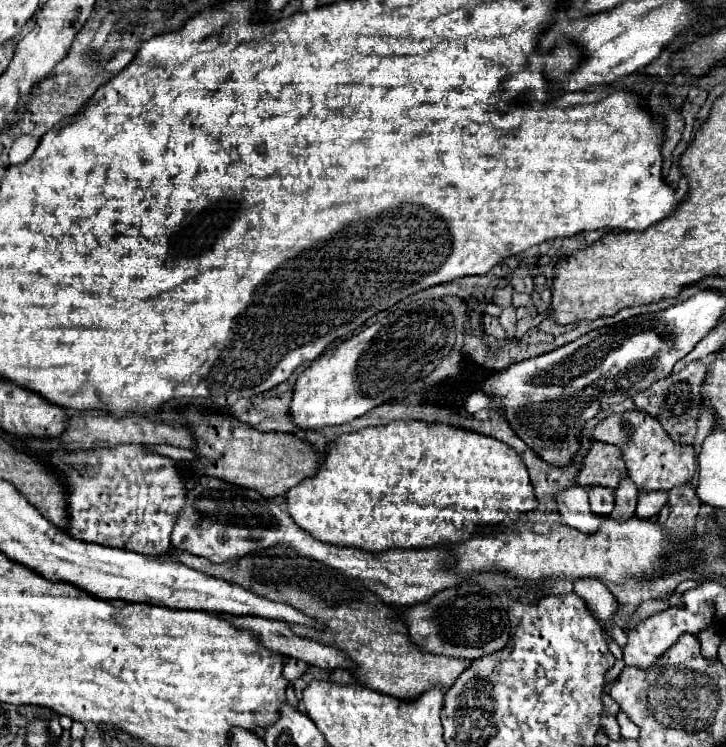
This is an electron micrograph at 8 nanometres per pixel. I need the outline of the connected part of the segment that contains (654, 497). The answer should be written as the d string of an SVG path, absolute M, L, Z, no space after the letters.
M639 492L639 502L637 502L637 516L651 518L659 514L659 510L667 504L667 492Z

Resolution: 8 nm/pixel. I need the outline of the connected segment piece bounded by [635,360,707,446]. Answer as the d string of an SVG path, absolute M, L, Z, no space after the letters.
M695 360L691 364L687 364L679 374L671 374L659 382L655 382L651 388L647 388L645 392L639 392L635 396L635 406L647 414L651 414L653 418L657 416L657 420L661 422L663 430L671 436L671 440L679 442L679 444L695 444L695 436L697 436L697 420L701 414L701 386L705 382L707 376L707 366L701 360Z

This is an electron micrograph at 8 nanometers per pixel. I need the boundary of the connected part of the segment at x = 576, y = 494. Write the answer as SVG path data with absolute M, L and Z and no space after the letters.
M571 486L559 490L555 494L555 504L563 524L579 528L581 532L595 532L599 528L599 518L589 510L587 490L583 486Z

